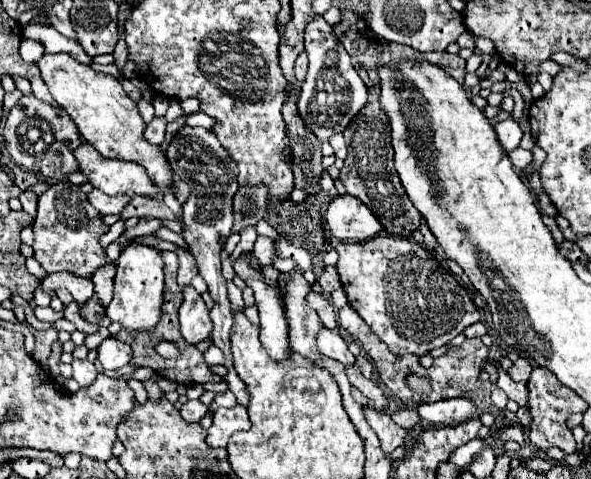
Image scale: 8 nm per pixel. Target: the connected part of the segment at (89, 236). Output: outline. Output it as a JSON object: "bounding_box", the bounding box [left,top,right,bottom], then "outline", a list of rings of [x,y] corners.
{"bounding_box":[34,181,115,279],"outline":[[[58,181],[50,185],[46,193],[38,199],[38,213],[34,221],[34,259],[44,267],[46,273],[68,271],[76,277],[92,279],[94,271],[115,263],[108,260],[100,239],[108,233],[108,225],[102,221],[102,215],[90,205],[86,193],[70,181]]]}

